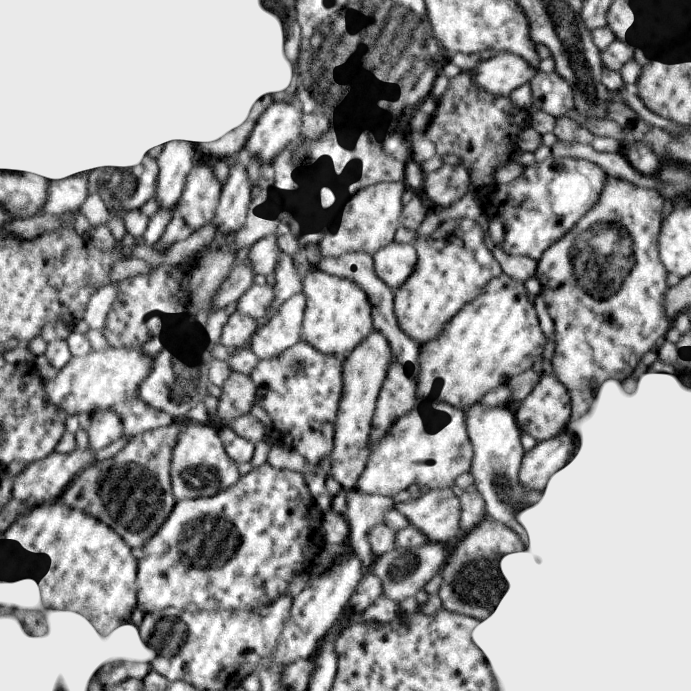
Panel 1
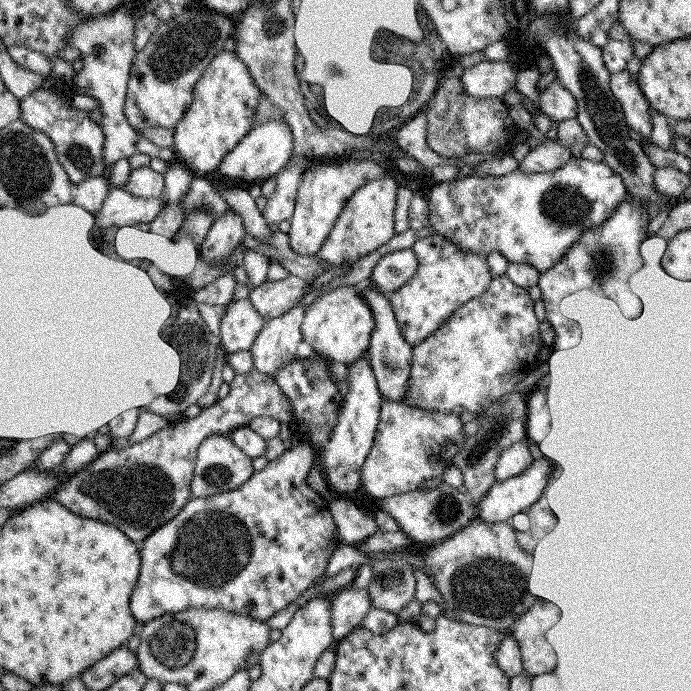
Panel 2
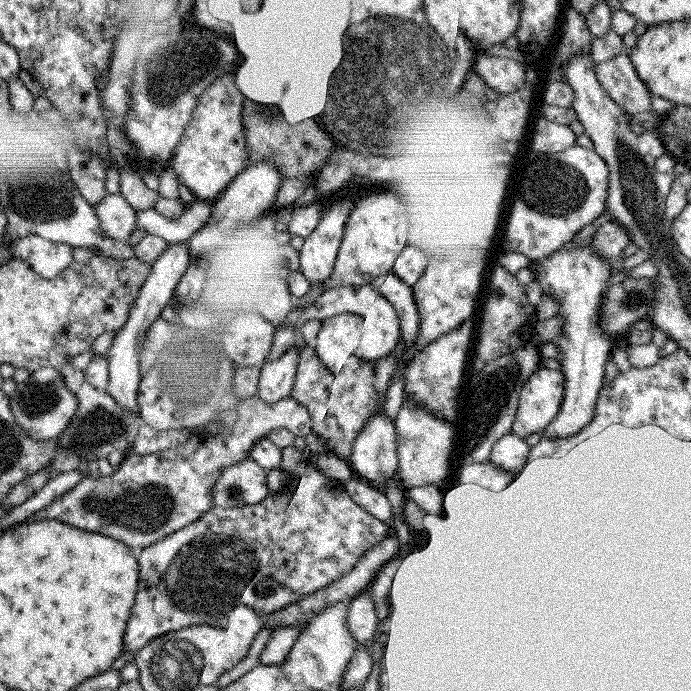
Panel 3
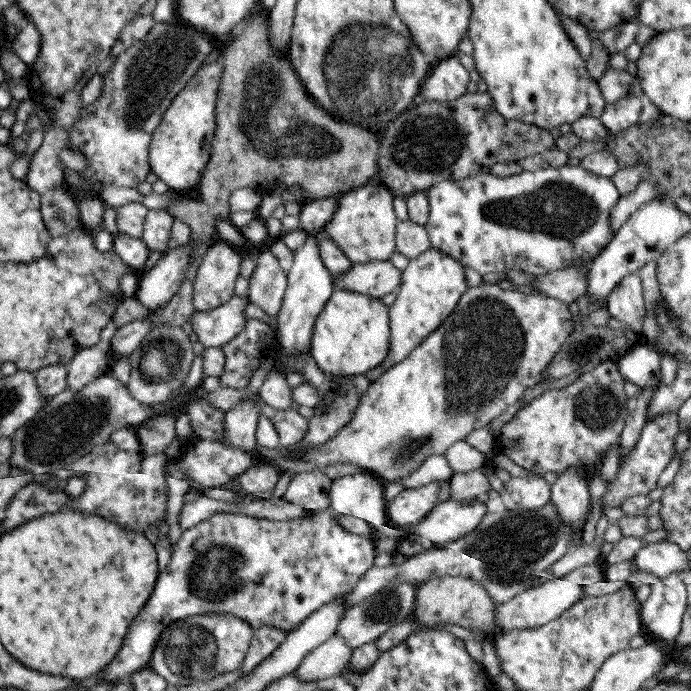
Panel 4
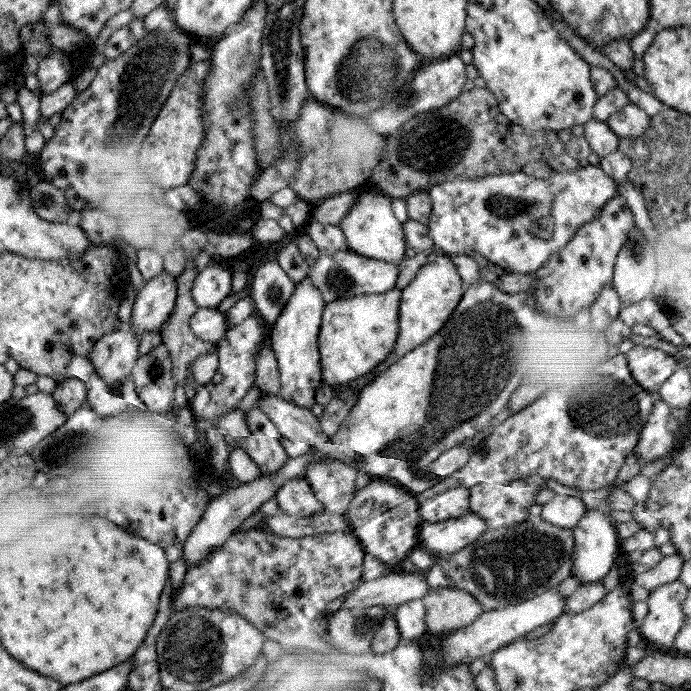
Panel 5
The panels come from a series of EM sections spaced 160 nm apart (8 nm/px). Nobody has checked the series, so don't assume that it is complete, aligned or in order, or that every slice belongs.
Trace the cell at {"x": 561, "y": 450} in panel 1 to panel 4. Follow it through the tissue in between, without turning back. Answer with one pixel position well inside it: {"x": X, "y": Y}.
{"x": 454, "y": 519}

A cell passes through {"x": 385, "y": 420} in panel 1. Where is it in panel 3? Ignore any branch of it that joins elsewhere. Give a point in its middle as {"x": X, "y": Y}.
{"x": 363, "y": 300}

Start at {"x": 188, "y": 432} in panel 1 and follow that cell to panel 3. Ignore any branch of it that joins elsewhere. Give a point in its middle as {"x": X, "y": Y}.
{"x": 244, "y": 484}

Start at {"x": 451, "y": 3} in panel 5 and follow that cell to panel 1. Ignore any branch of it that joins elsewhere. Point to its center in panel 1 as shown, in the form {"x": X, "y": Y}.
{"x": 469, "y": 12}

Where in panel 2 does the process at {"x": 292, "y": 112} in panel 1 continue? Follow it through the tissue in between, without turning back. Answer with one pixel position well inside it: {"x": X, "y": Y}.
{"x": 263, "y": 154}

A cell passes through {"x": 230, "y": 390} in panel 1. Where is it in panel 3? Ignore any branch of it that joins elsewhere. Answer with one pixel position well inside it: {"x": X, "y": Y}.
{"x": 149, "y": 497}

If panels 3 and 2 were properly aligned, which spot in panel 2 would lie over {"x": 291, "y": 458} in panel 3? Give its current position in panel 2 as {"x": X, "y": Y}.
{"x": 286, "y": 442}

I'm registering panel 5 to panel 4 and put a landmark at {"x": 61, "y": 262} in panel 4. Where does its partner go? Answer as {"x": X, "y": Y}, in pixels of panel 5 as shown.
{"x": 59, "y": 260}

